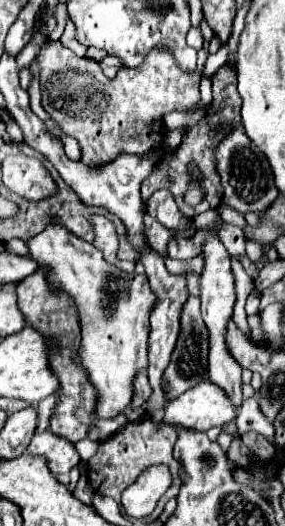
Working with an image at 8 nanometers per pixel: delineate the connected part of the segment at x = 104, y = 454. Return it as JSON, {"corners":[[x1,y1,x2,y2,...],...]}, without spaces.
{"corners":[[140,419,124,425,120,431,110,435,108,439,100,441,98,453,88,461,88,479,98,495,108,495,114,501,120,499,120,491,136,481,140,471,152,463,166,463,178,481,180,465,172,457,173,448,177,439,176,429,158,419]]}

